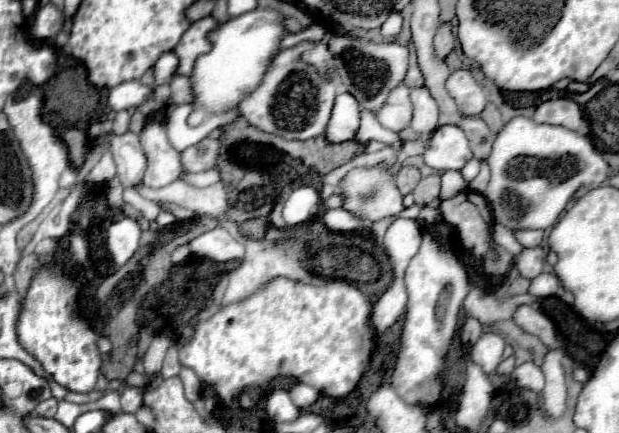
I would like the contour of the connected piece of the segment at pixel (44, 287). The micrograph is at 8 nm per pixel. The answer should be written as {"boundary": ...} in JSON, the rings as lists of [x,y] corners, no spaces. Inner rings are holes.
{"boundary":[[[56,269],[56,273],[48,273],[48,271],[40,271],[34,279],[32,285],[22,301],[22,311],[20,311],[20,321],[18,321],[18,341],[44,365],[44,369],[64,387],[78,391],[78,393],[86,393],[92,391],[96,377],[100,373],[100,351],[96,347],[96,337],[98,333],[88,325],[88,319],[80,317],[76,313],[76,299],[78,299],[78,285],[62,275],[60,269]]]}

